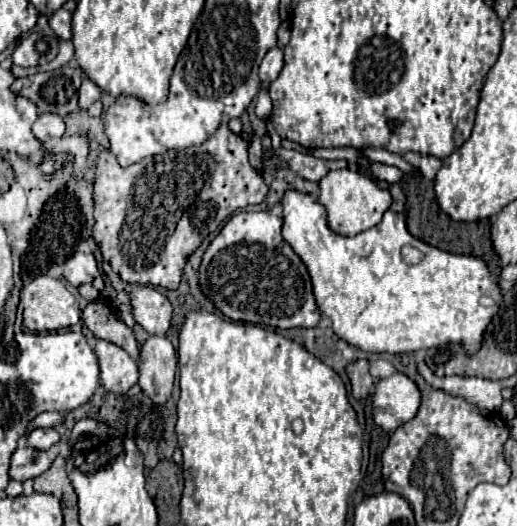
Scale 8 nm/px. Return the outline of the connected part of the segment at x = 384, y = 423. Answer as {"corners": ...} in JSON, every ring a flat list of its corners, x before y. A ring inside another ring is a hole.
{"corners":[[394,373,376,383,374,391,374,421,384,431,394,431,410,421,420,405,420,391,412,379]]}

